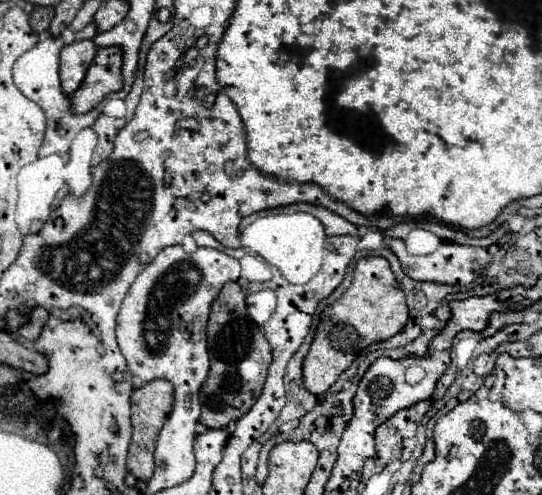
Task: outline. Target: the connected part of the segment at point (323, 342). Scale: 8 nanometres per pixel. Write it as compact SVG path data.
M385 257L359 259L349 289L321 313L317 333L307 359L303 361L303 385L307 391L313 395L325 393L367 345L399 333L405 327L407 317L405 293L397 285L389 261Z

